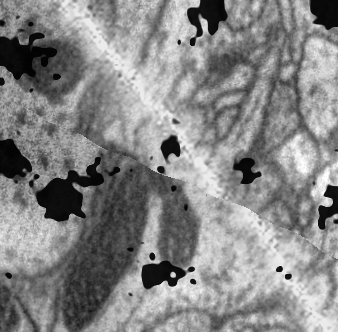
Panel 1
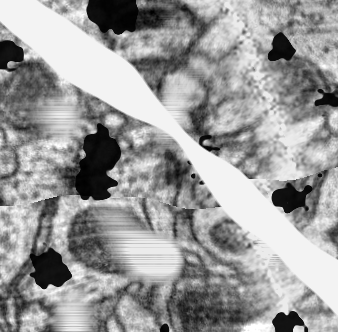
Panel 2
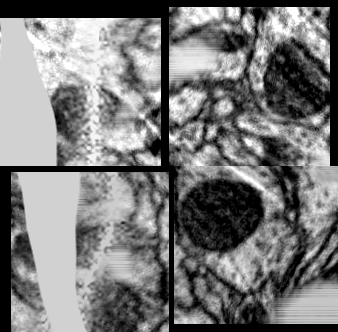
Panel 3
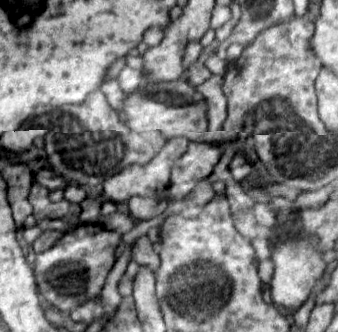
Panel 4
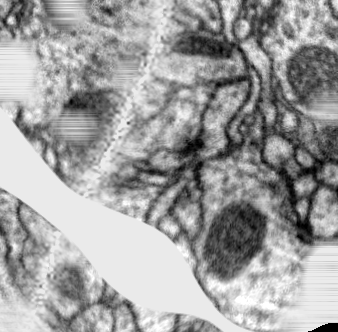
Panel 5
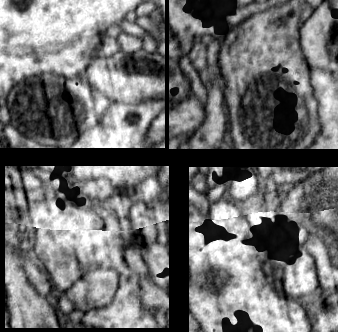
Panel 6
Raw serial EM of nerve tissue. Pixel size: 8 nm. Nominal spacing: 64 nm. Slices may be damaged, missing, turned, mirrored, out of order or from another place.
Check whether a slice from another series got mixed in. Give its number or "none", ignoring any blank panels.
1

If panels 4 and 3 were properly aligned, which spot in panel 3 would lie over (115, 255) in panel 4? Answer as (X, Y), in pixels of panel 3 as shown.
(140, 196)

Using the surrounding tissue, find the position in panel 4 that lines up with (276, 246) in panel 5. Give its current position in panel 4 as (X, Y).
(240, 303)

